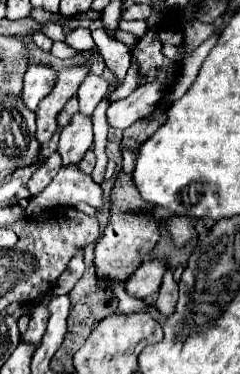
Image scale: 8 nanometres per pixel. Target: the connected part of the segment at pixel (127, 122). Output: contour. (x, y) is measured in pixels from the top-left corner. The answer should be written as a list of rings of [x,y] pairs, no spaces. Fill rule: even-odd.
[[[154,81],[154,83],[146,83],[138,87],[126,99],[110,103],[106,111],[108,125],[114,129],[126,129],[134,125],[138,119],[150,115],[156,109],[156,101],[160,95],[162,95],[162,85]]]

